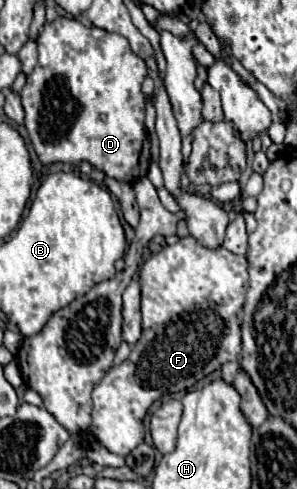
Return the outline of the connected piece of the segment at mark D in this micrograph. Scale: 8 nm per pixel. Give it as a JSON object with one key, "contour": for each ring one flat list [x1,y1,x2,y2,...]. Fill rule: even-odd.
{"contour":[[58,16,52,24,46,24,38,38,38,64,26,78,26,86,20,94,24,126,38,160,42,164,90,162,108,178,128,184,144,178,152,162,144,126,144,94,140,90,146,74,144,60,130,50,126,38,120,34,106,32,96,26,88,28,78,20,68,20,64,16]]}

